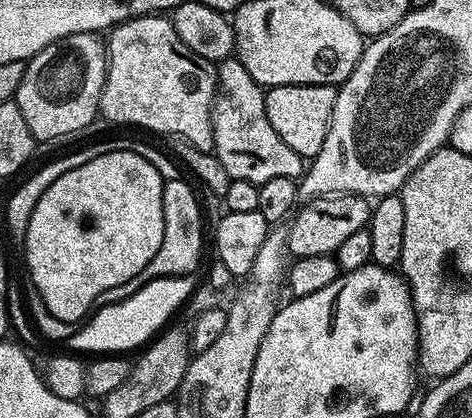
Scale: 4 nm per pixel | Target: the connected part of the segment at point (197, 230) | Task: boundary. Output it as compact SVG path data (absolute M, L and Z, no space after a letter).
M183 178L168 180L163 185L167 192L165 242L161 245L160 252L146 271L139 274L139 280L131 280L131 288L112 288L105 293L105 299L111 304L124 300L126 296L132 296L141 286L145 286L151 280L159 276L187 276L187 268L197 267L195 260L205 260L203 250L203 208L195 197L195 192L183 181Z

